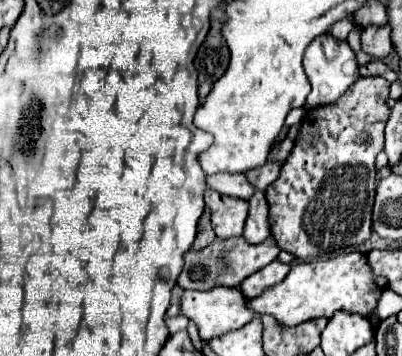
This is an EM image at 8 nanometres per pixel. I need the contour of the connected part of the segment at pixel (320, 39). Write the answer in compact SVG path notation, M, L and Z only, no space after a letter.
M331 34L327 36L317 36L305 50L305 60L303 60L305 72L311 82L311 94L307 98L305 108L315 108L321 104L335 102L357 78L359 78L359 68L357 68L357 56L349 48L345 40L337 40Z

